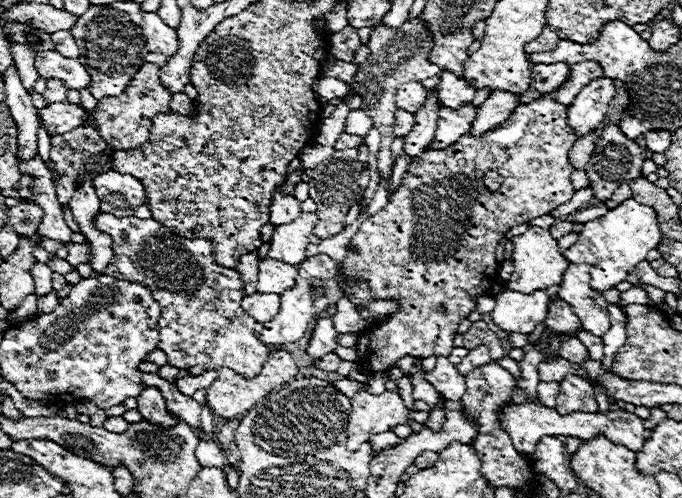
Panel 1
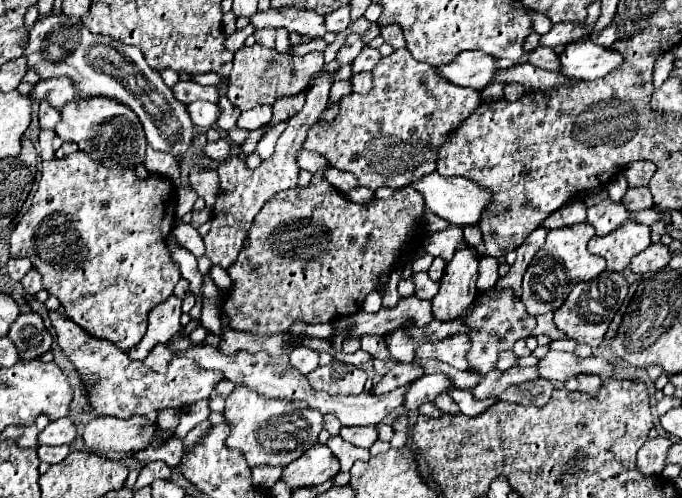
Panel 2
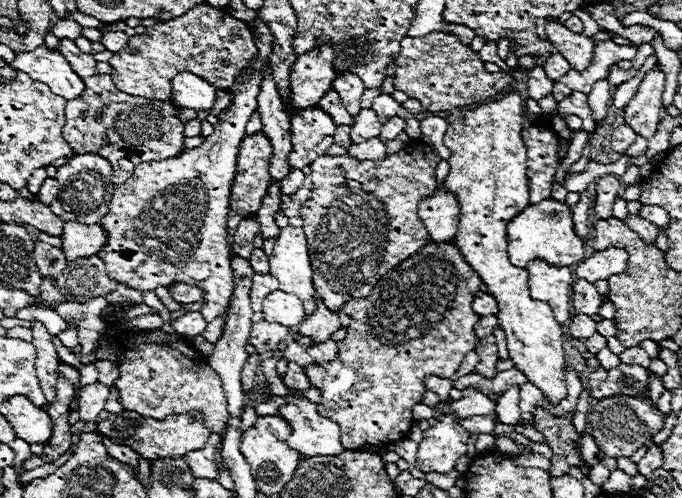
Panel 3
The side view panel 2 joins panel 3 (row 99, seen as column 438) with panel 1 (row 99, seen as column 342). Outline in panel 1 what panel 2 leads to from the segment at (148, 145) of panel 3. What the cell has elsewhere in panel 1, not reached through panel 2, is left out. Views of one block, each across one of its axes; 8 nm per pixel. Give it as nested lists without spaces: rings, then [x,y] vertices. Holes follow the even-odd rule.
[[[144,62],[120,96],[104,96],[98,100],[98,106],[92,110],[94,128],[112,150],[134,150],[148,142],[152,118],[170,112],[170,98],[172,92],[160,82],[160,68]]]

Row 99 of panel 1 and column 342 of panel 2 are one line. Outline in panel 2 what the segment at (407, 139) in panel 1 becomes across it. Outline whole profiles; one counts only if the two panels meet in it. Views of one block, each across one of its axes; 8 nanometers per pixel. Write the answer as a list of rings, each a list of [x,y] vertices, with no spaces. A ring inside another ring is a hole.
[[[362,426],[362,428],[342,428],[340,436],[360,448],[370,448],[378,440],[376,426]]]

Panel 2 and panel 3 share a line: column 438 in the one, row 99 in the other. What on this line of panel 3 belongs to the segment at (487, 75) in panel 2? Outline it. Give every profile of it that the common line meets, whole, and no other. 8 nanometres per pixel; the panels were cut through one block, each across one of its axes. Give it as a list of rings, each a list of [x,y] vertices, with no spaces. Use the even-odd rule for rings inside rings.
[[[40,46],[34,52],[16,54],[10,66],[14,70],[30,74],[30,78],[38,82],[44,82],[46,86],[50,86],[50,90],[54,90],[54,94],[66,100],[74,100],[84,92],[84,82],[70,68],[66,58],[60,52],[50,50],[46,46]]]

